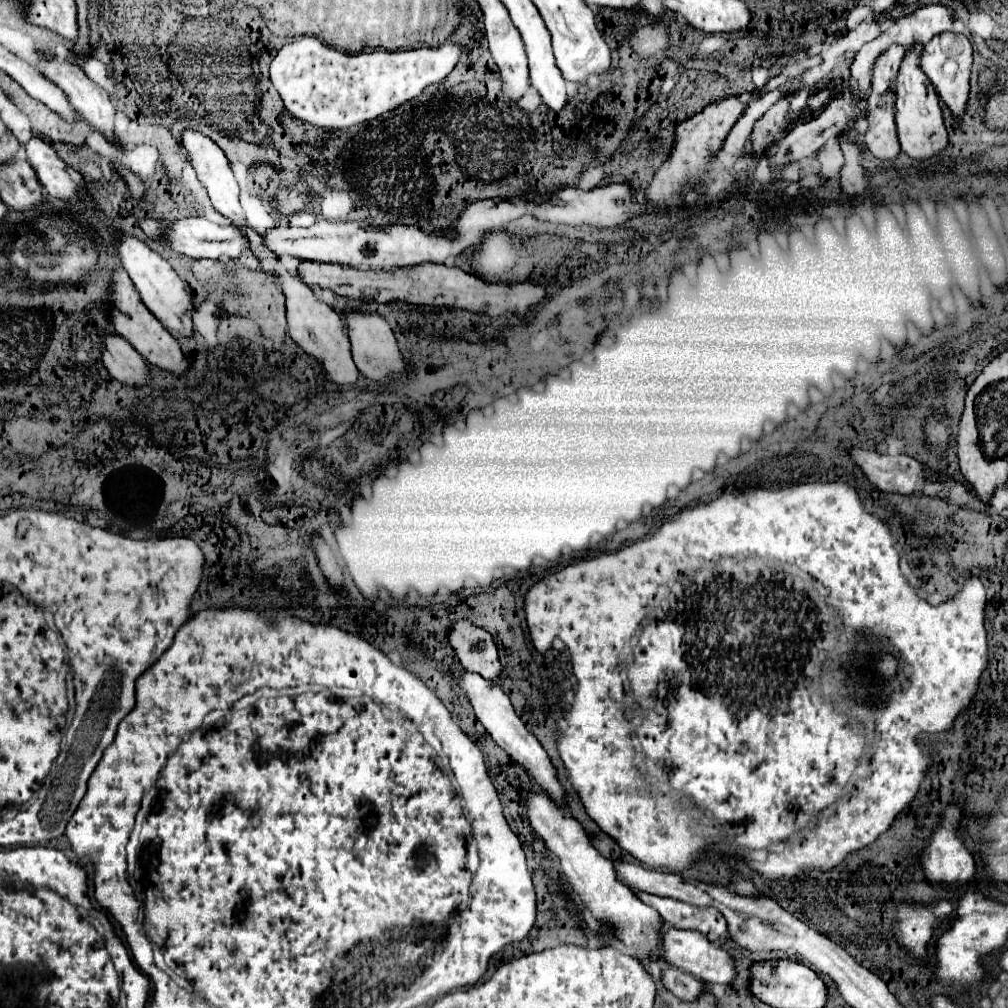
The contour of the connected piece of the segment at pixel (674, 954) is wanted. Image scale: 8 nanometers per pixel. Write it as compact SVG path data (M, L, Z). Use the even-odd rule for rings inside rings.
M665 929L661 933L661 949L657 953L657 959L665 961L671 967L677 967L681 971L687 971L703 981L711 981L711 983L721 983L721 985L729 985L735 977L735 967L731 961L731 955L727 949L713 945L711 941L707 941L701 933L695 931L679 931L679 929Z

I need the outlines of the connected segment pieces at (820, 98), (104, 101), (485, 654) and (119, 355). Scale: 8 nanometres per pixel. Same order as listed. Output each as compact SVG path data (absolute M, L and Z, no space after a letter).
M825 89L825 91L821 91L821 93L815 93L813 97L809 97L805 111L817 111L817 109L821 109L829 99L831 99L829 89Z
M41 55L41 59L39 59L39 69L43 71L45 77L49 77L51 81L55 81L55 83L67 93L71 105L79 111L79 115L81 115L81 117L83 117L95 131L103 133L109 141L113 141L115 107L111 105L111 101L109 101L109 93L107 93L103 87L99 87L97 83L93 83L93 81L83 73L83 69L81 69L77 63L73 63L73 61L47 59L47 57Z
M459 619L449 627L447 639L467 671L481 673L481 677L495 681L495 685L501 685L501 679L497 675L501 675L503 667L499 663L497 647L489 631L477 627L467 619Z
M103 335L101 359L107 371L125 385L137 387L147 379L147 363L143 357L119 335Z

